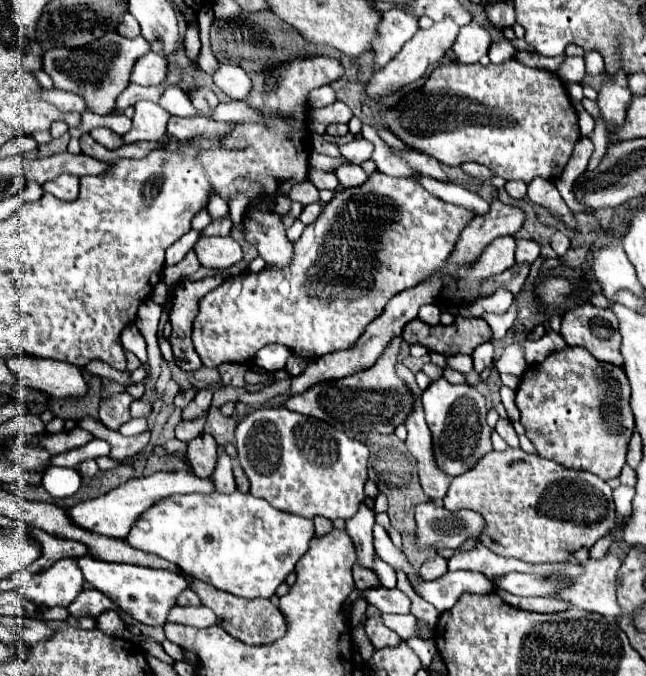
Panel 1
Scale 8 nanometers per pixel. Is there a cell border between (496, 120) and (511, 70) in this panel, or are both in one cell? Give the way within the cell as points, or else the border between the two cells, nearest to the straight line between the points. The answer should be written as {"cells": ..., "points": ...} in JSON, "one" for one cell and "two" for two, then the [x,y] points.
{"cells":"one","points":[[501,94]]}

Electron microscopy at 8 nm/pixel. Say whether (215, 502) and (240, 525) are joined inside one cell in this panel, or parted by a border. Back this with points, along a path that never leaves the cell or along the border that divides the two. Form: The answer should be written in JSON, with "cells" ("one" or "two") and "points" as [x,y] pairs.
{"cells":"one","points":[[233,507]]}

